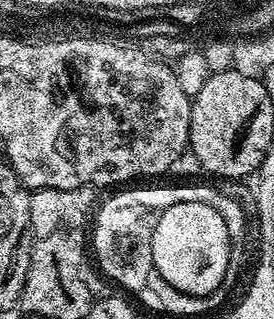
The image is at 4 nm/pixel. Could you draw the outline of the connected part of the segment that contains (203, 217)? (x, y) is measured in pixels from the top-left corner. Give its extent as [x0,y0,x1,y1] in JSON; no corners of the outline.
[150,203,232,297]

